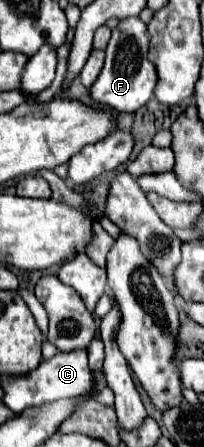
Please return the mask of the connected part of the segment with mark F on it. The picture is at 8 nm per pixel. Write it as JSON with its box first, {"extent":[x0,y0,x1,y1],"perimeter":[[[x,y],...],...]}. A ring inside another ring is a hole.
{"extent":[90,16,158,112],"perimeter":[[[128,16],[118,22],[118,26],[112,30],[112,38],[106,48],[106,62],[104,68],[90,88],[90,96],[116,112],[136,112],[142,108],[154,94],[154,88],[158,84],[158,72],[154,64],[148,60],[148,44],[150,38],[146,36],[146,24],[138,16]]]}

